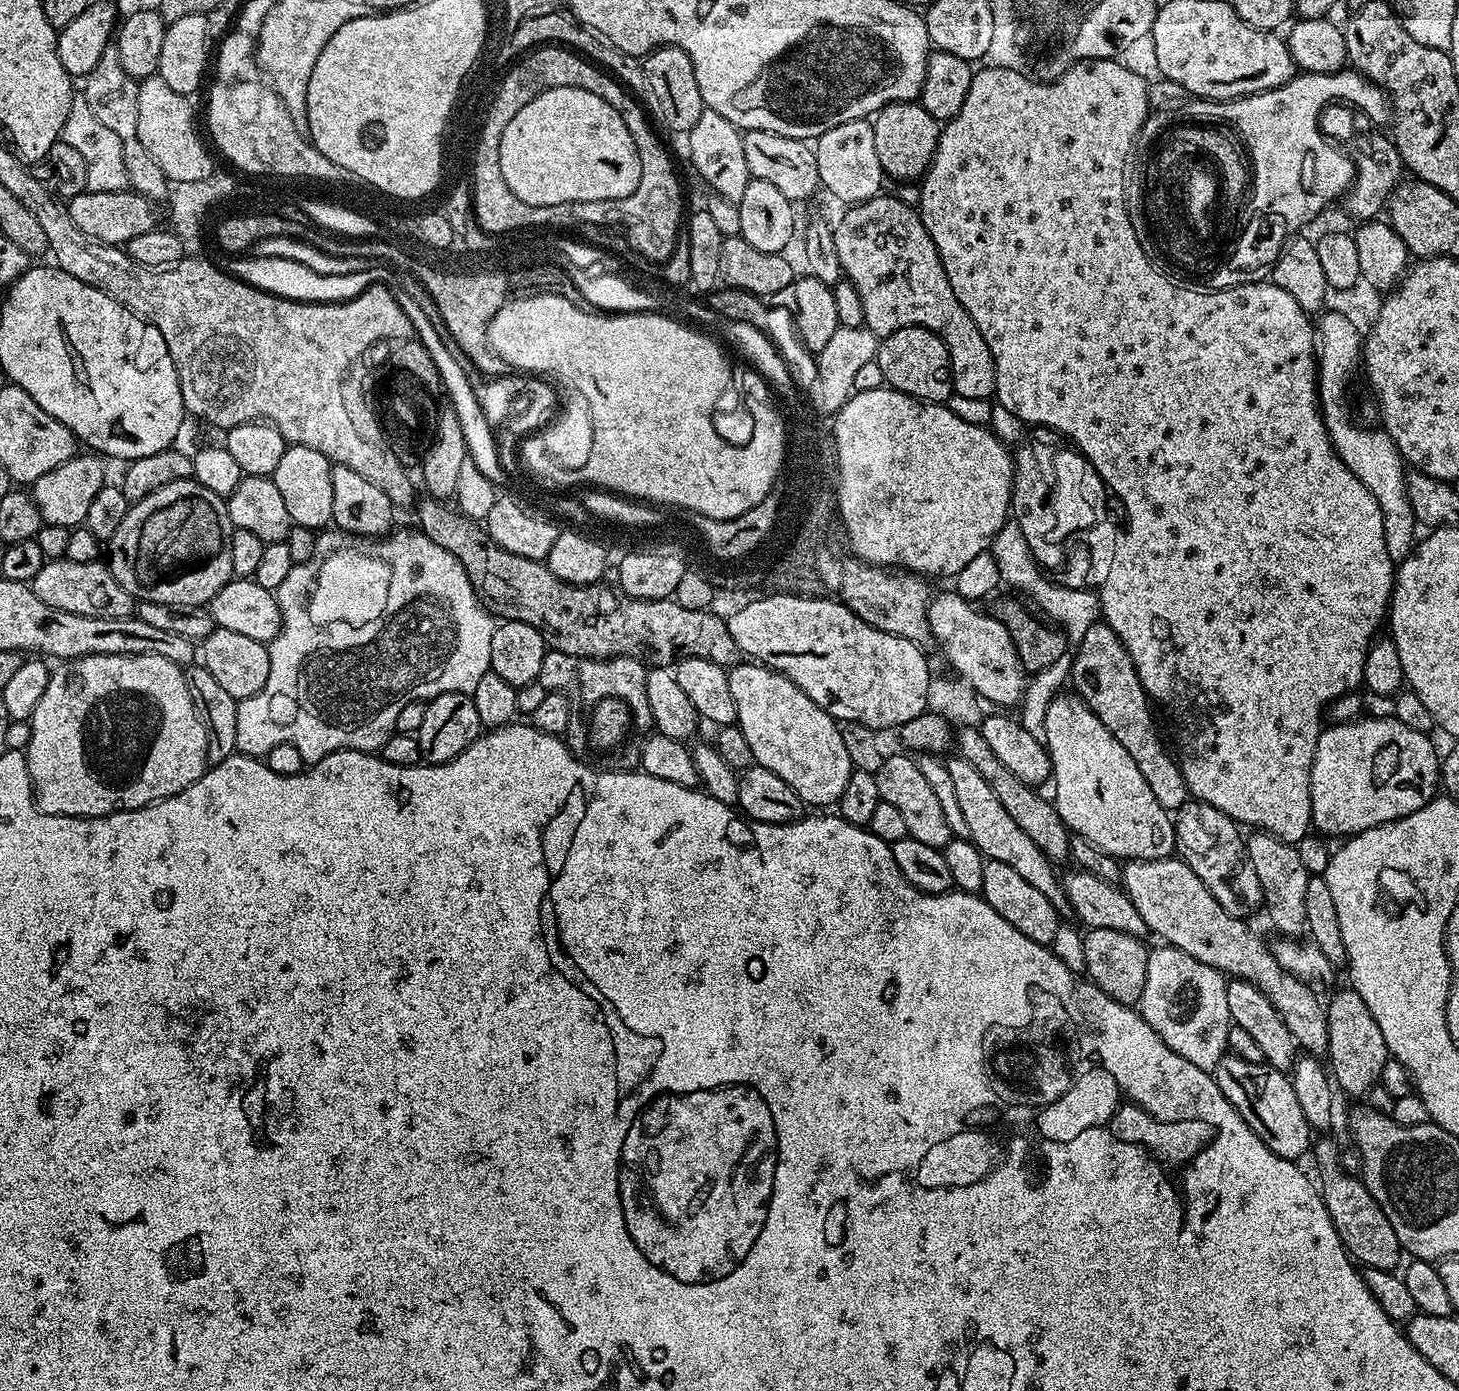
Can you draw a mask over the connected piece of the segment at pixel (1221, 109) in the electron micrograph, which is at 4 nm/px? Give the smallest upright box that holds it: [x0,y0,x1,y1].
[1212,70,1392,242]

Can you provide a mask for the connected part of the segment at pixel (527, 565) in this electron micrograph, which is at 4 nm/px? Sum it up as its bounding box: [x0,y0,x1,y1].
[419,498,741,666]

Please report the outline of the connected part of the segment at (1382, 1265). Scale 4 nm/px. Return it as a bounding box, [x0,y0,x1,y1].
[1312,1138,1402,1271]

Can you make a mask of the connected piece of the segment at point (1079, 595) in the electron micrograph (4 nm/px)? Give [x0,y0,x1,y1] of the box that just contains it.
[990,518,1101,642]

